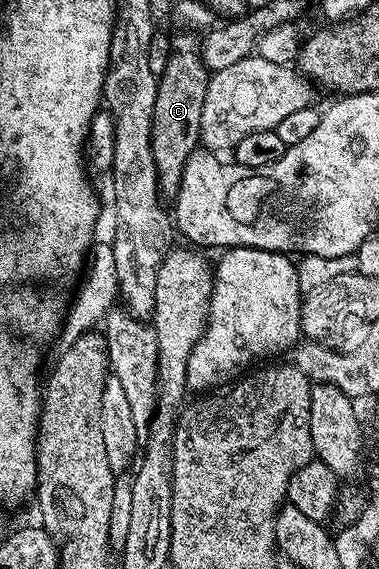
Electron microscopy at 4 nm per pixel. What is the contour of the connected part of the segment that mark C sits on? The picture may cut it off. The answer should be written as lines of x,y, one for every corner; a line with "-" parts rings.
177,31
172,36
170,62
166,62
166,70
162,70
156,82
152,115
152,149
160,190
168,198
175,197
179,191
186,162
200,144
202,102
206,102
206,86
210,75
202,62
200,41
201,37
195,31

